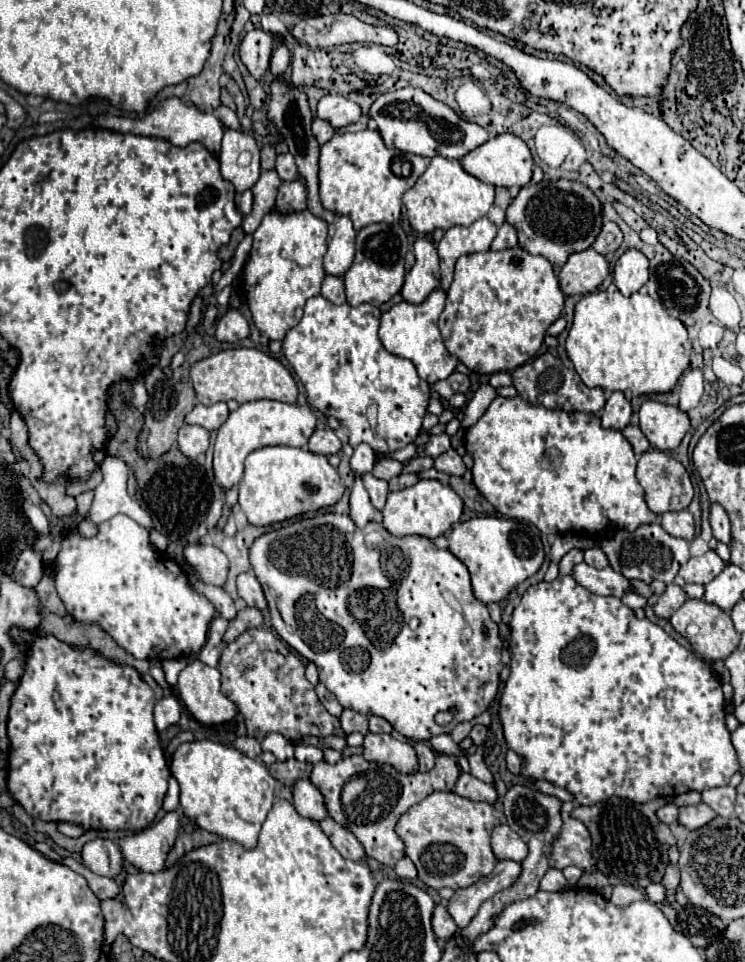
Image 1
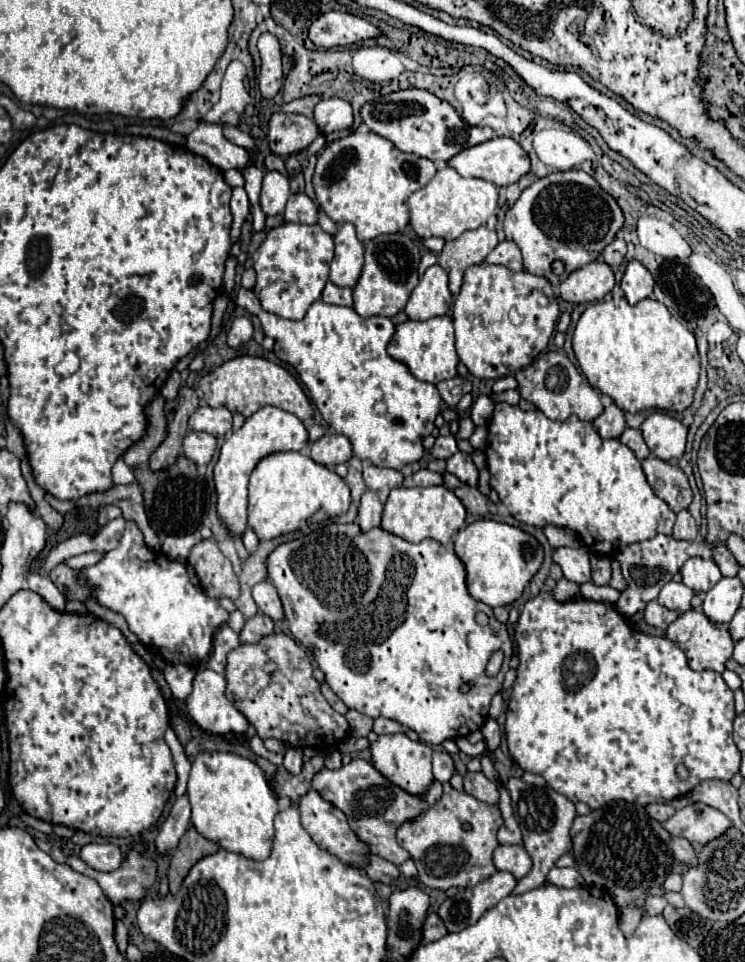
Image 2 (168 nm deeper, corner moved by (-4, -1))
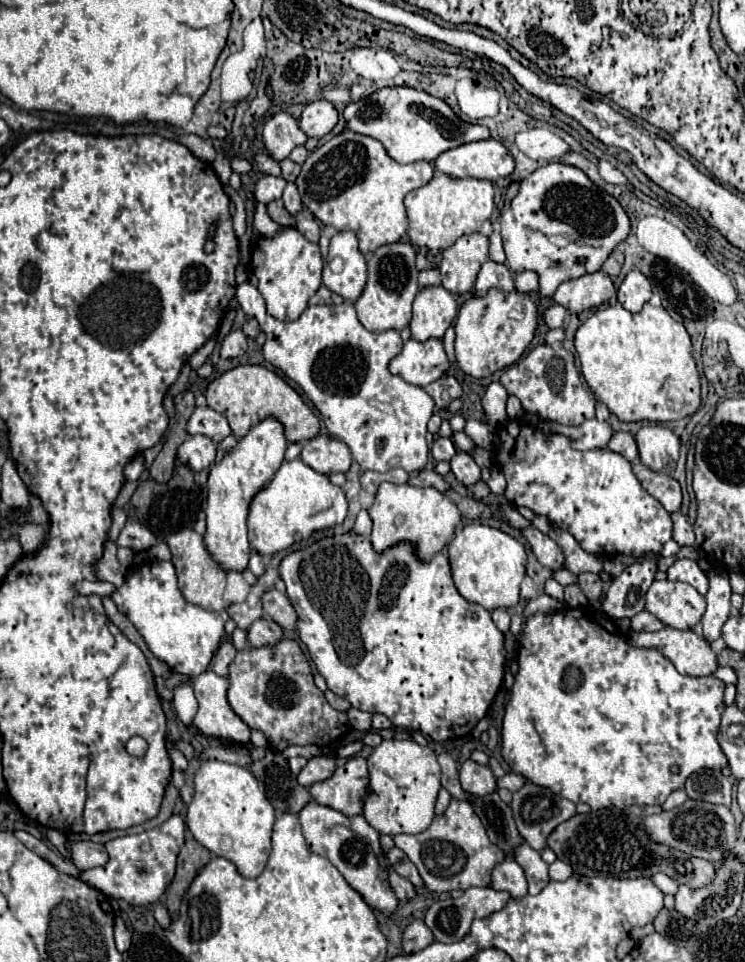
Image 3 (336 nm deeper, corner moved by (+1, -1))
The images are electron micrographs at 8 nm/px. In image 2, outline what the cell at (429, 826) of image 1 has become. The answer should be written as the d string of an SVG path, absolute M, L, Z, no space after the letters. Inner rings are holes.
M444 783L440 801L414 821L406 821L398 829L398 841L410 853L418 867L418 877L426 887L442 891L450 887L474 887L496 873L492 853L498 845L496 833L502 823L504 817L496 805L478 801L466 791L456 791L450 783Z

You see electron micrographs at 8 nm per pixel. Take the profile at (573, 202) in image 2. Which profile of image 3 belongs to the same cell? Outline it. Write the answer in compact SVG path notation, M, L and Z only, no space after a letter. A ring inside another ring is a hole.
M547 163L547 165L539 167L537 171L533 171L529 177L525 177L519 183L519 193L511 201L511 207L501 213L499 225L501 225L501 235L503 235L503 243L505 243L505 253L507 253L507 267L513 273L521 273L525 269L535 271L539 275L539 297L551 297L555 293L555 289L559 287L559 283L599 271L601 263L607 259L607 255L629 235L629 217L623 211L623 207L619 205L619 201L615 197L611 197L607 191L593 185L581 169L577 169L573 165L565 165L565 163ZM545 235L547 237L565 237L567 241L575 241L575 243L557 247Z

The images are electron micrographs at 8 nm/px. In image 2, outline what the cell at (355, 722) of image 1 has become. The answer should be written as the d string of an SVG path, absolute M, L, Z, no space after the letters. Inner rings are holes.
M350 709L350 711L346 713L346 719L348 719L348 723L350 723L350 729L352 729L352 735L354 735L354 737L366 737L366 735L372 731L372 721L374 721L374 719L368 717L368 715L362 715L362 713Z

